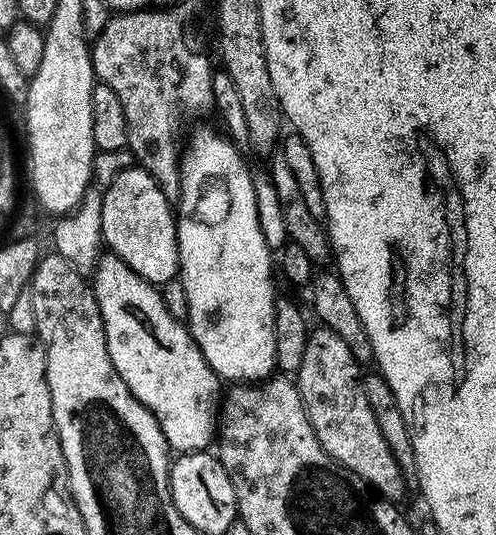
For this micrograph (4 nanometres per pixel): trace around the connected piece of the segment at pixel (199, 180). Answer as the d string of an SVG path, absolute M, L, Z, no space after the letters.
M202 126L187 137L180 154L182 196L176 203L180 281L188 296L188 329L204 360L230 384L257 384L276 370L276 332L272 321L274 282L270 279L272 250L258 219L258 194L243 155L225 133Z

